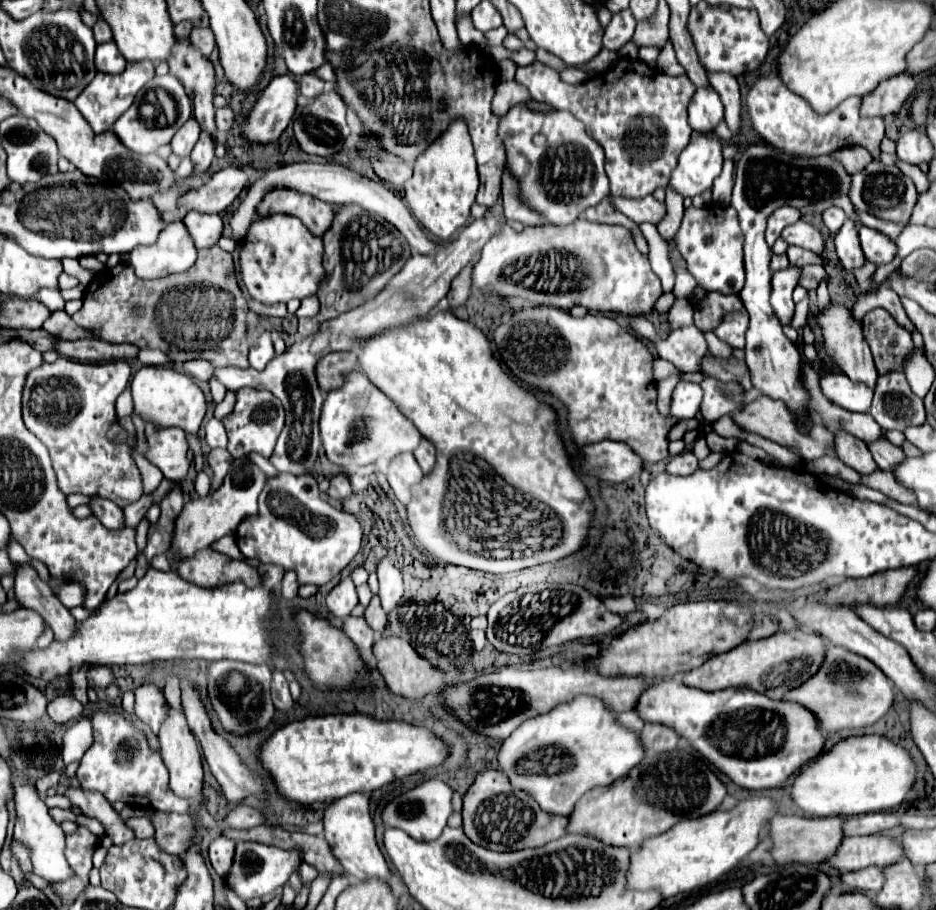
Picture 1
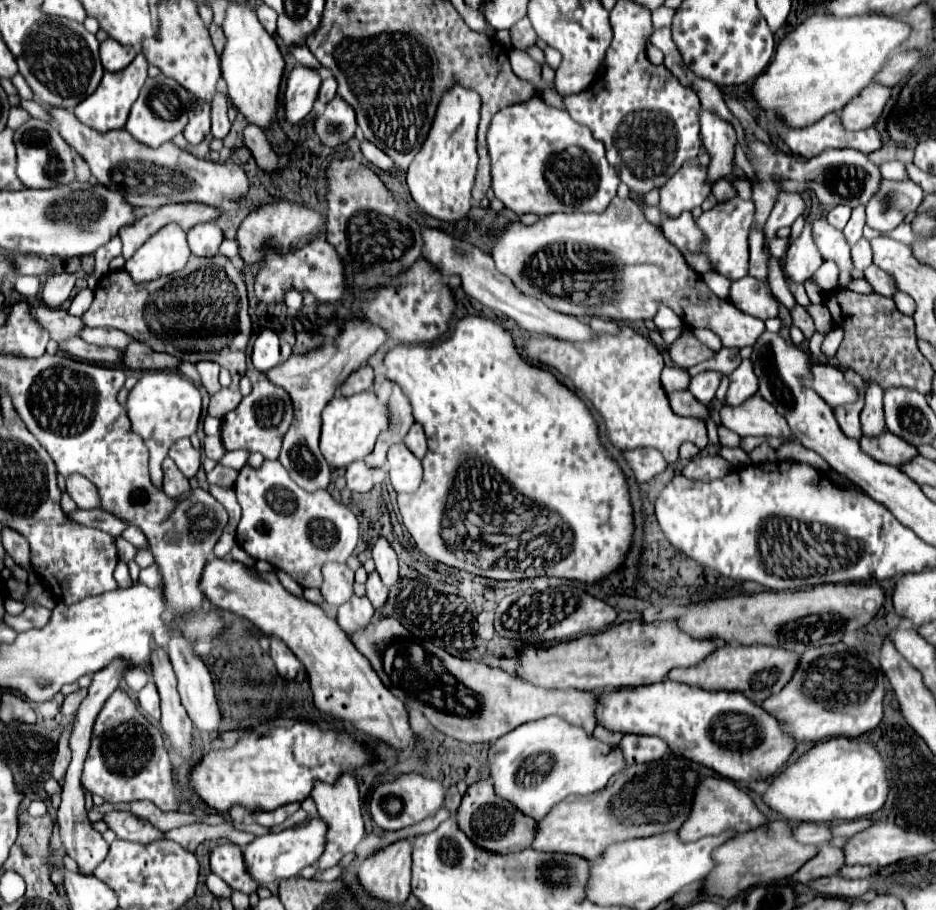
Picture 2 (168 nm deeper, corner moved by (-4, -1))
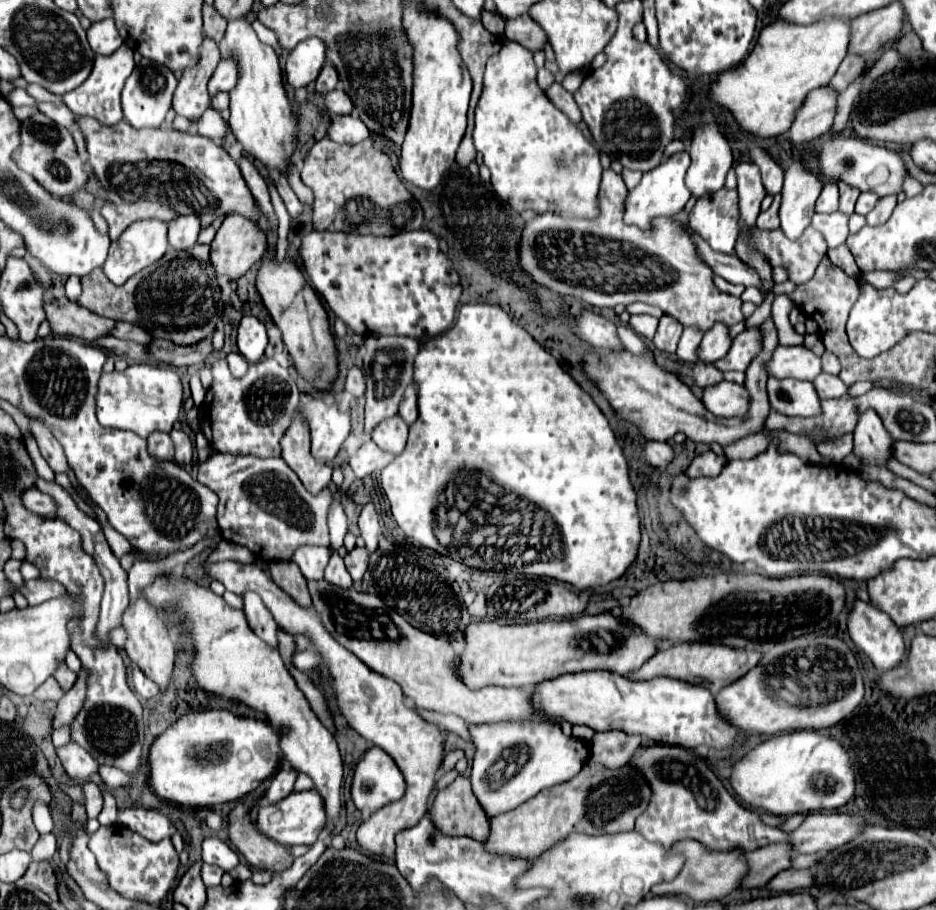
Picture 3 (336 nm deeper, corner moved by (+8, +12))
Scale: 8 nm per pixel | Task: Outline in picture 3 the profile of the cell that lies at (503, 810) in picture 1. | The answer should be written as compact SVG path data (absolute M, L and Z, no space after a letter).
M457 776L453 784L441 790L433 802L431 820L435 826L451 836L469 836L479 842L487 840L489 816L475 798L471 782L465 776Z

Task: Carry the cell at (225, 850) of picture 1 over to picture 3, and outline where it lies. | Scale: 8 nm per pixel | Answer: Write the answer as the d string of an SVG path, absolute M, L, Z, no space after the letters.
M209 836L203 840L203 862L215 864L225 872L231 872L235 866L239 866L239 856L225 840Z

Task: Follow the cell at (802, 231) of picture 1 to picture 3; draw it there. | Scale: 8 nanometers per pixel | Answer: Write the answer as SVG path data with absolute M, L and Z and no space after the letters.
M833 212L833 214L815 214L811 220L811 226L815 230L819 230L829 246L829 250L845 244L849 230L847 230L847 216L841 212Z

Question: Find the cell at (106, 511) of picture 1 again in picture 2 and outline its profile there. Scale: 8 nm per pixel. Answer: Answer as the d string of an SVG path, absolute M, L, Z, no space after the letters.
M73 473L73 475L67 477L67 493L71 495L71 499L81 509L99 507L99 497L97 497L95 485L89 479L85 479L83 475L79 475L79 473Z

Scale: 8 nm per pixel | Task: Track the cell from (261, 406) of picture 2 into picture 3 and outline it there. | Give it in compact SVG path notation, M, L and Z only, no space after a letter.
M219 360L211 366L213 384L199 406L199 426L211 448L217 452L231 454L253 454L253 456L279 456L279 440L285 434L293 410L299 406L299 388L291 374L275 360L261 360L249 364L247 374L239 380L231 376L227 362Z

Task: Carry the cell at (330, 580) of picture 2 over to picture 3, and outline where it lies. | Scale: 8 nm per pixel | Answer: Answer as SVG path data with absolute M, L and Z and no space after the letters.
M301 546L295 552L293 562L299 564L299 568L307 580L323 580L329 558L331 558L331 548Z

